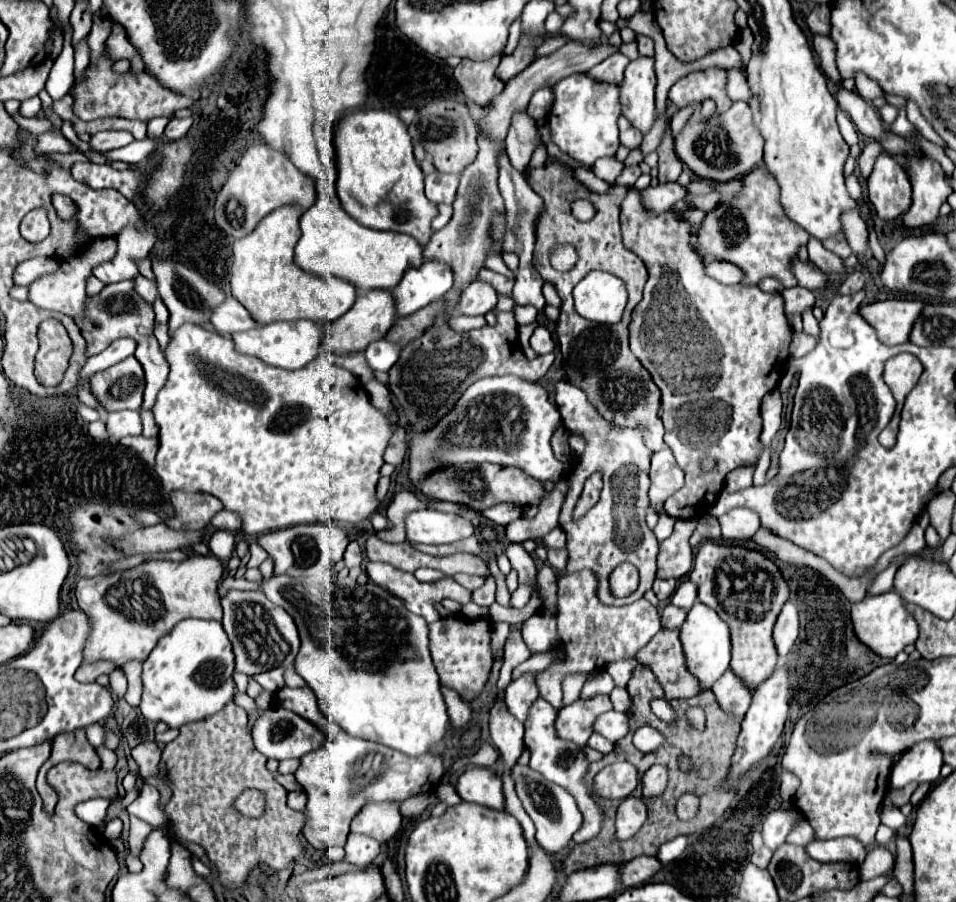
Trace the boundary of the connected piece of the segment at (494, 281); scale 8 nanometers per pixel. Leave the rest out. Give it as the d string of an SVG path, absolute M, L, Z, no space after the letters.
M486 267L480 271L480 275L478 275L478 277L482 277L484 281L488 281L488 283L498 291L498 293L512 297L514 279L510 279L510 277L506 277L506 275L500 275L500 273L494 273L494 271L488 271Z

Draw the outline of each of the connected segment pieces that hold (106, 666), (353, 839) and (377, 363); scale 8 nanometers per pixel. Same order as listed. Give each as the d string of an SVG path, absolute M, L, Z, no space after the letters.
M100 661L100 663L82 663L82 665L78 667L78 671L76 671L74 677L76 677L78 681L82 681L82 683L90 683L90 681L96 681L98 675L112 673L114 669L116 669L114 663L104 663L104 661Z
M350 833L348 843L344 845L344 851L346 851L346 855L344 855L346 863L364 867L364 865L370 865L378 857L380 845L374 839L366 837L366 835Z
M380 339L368 345L366 349L366 361L374 371L390 371L390 367L398 361L402 351L400 343L388 341L388 339Z

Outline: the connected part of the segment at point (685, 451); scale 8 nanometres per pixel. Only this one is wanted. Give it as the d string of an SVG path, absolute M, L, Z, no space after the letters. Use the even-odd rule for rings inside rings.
M632 187L622 201L620 223L626 247L636 251L636 255L648 267L644 297L632 311L632 323L628 325L630 351L650 371L660 391L672 391L672 397L680 397L680 403L672 407L672 415L676 415L676 419L662 419L662 423L668 427L664 441L672 449L680 469L686 473L686 483L680 491L666 499L664 509L670 517L686 519L688 513L694 517L706 513L710 505L714 505L728 471L736 467L754 467L758 463L762 451L760 403L762 397L778 385L784 373L784 359L778 357L782 343L786 343L786 355L790 355L788 345L792 341L792 327L788 327L788 319L784 315L784 299L780 293L764 293L758 285L722 285L720 281L706 275L706 261L692 247L692 225L684 221L674 207L664 213L650 213L642 205L640 191ZM690 323L696 323L698 331L684 329ZM684 415L702 419L702 457L716 459L714 469L702 469L702 479L698 479L698 419L682 419Z

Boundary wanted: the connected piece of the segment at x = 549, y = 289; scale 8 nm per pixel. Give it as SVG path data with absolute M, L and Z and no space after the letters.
M544 281L544 287L542 287L542 293L544 293L544 299L548 305L554 305L554 307L560 307L560 297L558 297L558 291L556 287L552 287L552 283Z

